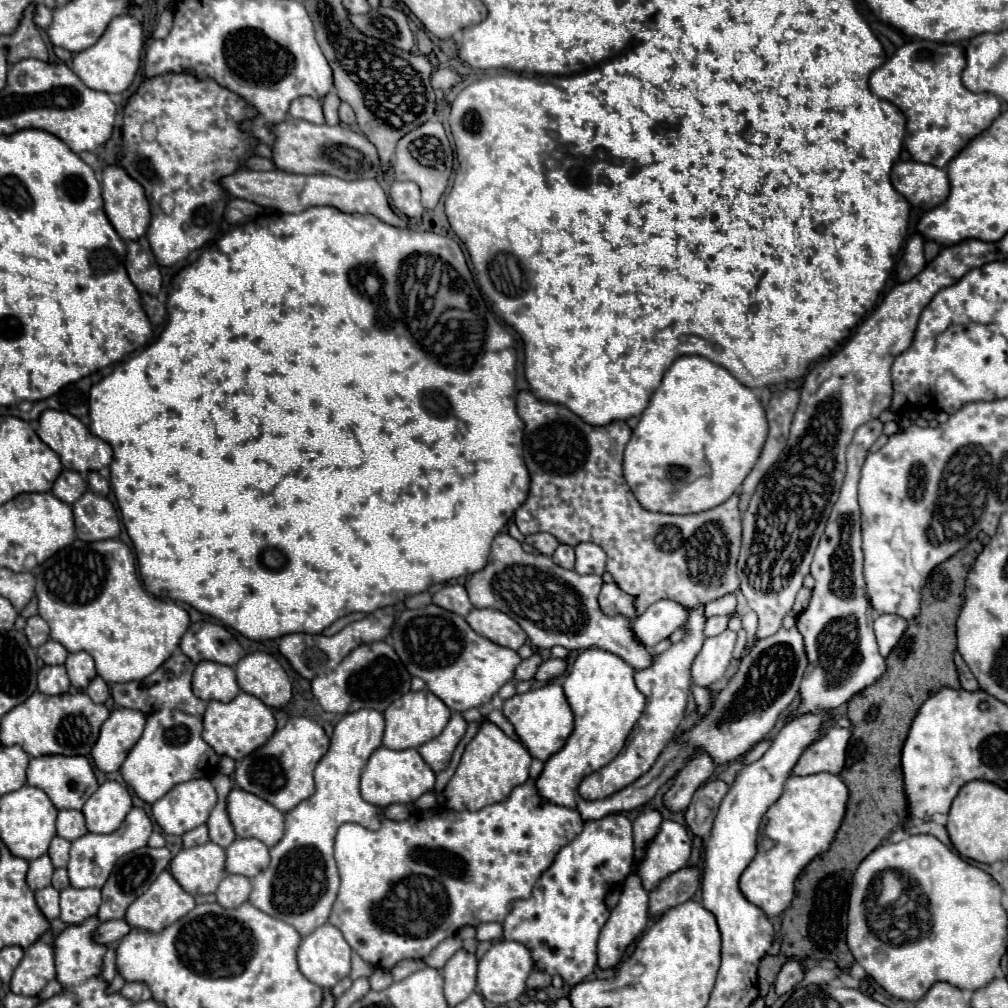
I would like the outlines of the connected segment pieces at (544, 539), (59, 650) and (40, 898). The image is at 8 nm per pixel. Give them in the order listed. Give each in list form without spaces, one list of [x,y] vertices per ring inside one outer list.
[[[528,534],[526,536],[526,544],[538,548],[546,556],[552,556],[552,552],[558,546],[558,540],[552,534]]]
[[[48,640],[46,644],[42,644],[38,648],[38,656],[44,660],[44,664],[64,664],[68,652],[62,644],[58,644],[54,640]]]
[[[48,886],[48,888],[36,890],[34,896],[36,896],[36,904],[38,904],[40,912],[42,912],[48,920],[58,918],[58,914],[60,914],[60,906],[58,906],[60,892],[58,892],[58,890],[54,890],[52,886]]]

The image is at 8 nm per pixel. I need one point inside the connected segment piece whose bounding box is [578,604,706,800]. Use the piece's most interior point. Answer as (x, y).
(666, 685)

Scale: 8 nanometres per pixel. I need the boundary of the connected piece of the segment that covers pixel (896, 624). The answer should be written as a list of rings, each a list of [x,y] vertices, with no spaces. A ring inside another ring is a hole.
[[[880,614],[880,616],[876,616],[876,620],[874,620],[874,632],[876,632],[876,638],[878,638],[880,654],[884,658],[898,644],[898,640],[904,634],[906,626],[908,626],[908,622],[902,616],[896,616],[896,614]]]

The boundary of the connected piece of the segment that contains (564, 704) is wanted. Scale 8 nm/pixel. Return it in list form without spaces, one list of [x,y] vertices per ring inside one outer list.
[[[550,682],[550,684],[542,686],[542,688],[536,688],[536,690],[516,694],[516,696],[508,698],[504,702],[502,712],[514,724],[516,734],[520,736],[520,742],[528,748],[528,752],[534,758],[544,760],[544,762],[566,744],[568,736],[574,730],[572,708],[570,708],[570,704],[568,704],[568,700],[564,696],[562,686],[554,684],[554,682]]]

